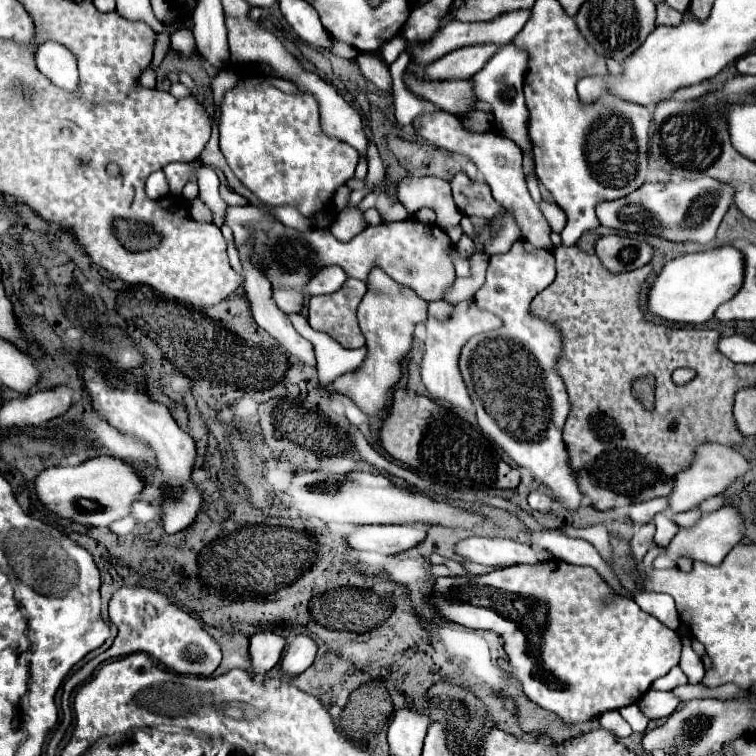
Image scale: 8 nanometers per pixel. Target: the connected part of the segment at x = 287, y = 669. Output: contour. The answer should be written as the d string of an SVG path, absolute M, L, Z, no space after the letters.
M296 635L280 661L280 671L286 677L298 677L312 665L314 655L316 655L316 643L308 635Z

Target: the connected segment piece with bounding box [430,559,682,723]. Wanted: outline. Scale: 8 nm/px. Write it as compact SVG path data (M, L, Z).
M558 559L536 567L516 565L478 577L438 577L434 579L430 595L430 603L442 621L498 633L504 639L504 651L512 673L528 699L570 723L582 723L604 711L640 701L652 681L666 675L680 661L682 641L674 631L664 627L656 617L644 613L634 599L614 597L606 603L604 599L610 599L610 589L596 569L570 565Z

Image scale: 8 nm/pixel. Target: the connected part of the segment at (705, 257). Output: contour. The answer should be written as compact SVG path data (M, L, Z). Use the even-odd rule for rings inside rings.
M730 245L716 247L702 253L690 253L672 259L662 267L648 291L648 309L670 323L706 323L716 307L728 301L742 285L744 261L742 253Z

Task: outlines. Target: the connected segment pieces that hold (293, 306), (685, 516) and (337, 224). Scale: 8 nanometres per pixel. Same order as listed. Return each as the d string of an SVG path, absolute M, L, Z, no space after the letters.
M272 289L272 299L284 313L300 313L302 305L306 303L304 293L294 289Z
M692 509L692 511L684 511L684 513L678 513L672 517L672 521L678 525L678 527L690 527L694 525L698 519L700 519L700 511L698 509Z
M342 209L334 223L330 225L330 233L338 239L338 241L350 241L352 237L356 237L360 231L364 231L366 223L362 219L362 213L358 209Z

